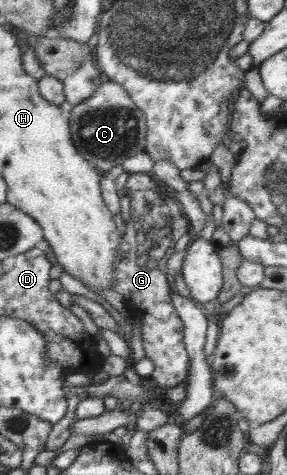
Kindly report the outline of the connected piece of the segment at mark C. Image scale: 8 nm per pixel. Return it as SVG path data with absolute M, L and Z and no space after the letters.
M106 80L84 104L74 106L66 115L76 150L102 173L123 165L129 157L145 152L147 145L146 117L120 84Z

